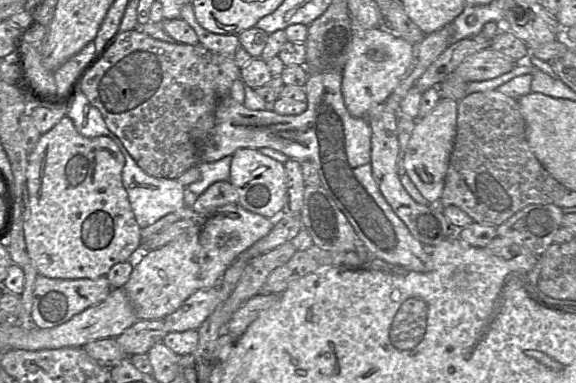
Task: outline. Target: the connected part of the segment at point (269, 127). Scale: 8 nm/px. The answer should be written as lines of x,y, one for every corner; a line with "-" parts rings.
342,70
310,73
305,83
307,109
300,115
279,115
274,111
250,110
235,101
231,95
222,98
215,111
215,125
207,138
200,142
200,162
211,163
233,155
239,148
268,147
299,162
309,161
320,177
321,184
337,207
345,215
371,256
415,272
432,269
430,249
416,240
406,225
395,214
380,192
371,166
371,128
367,118
353,117
347,110
342,95

